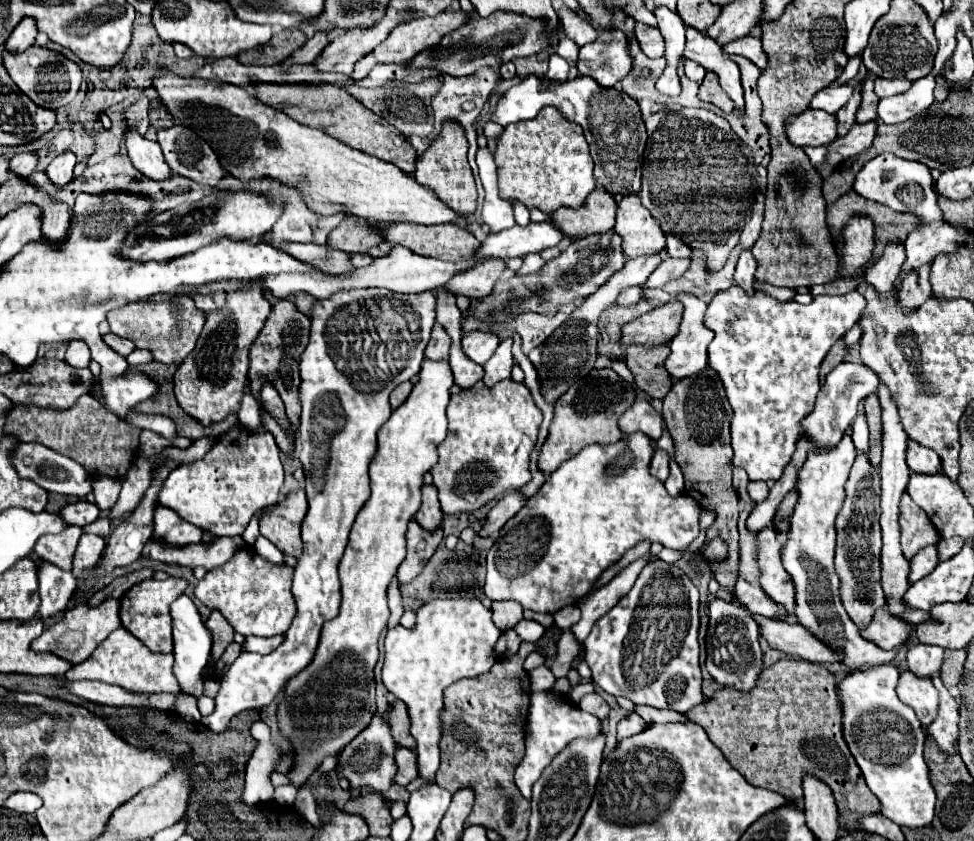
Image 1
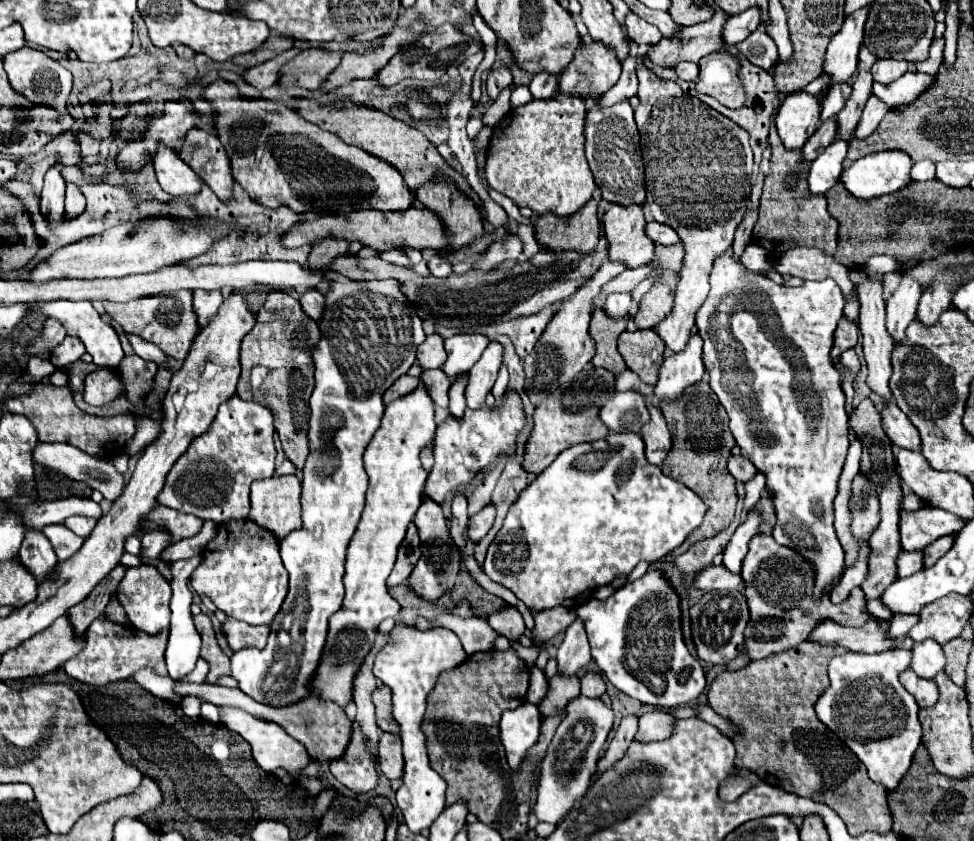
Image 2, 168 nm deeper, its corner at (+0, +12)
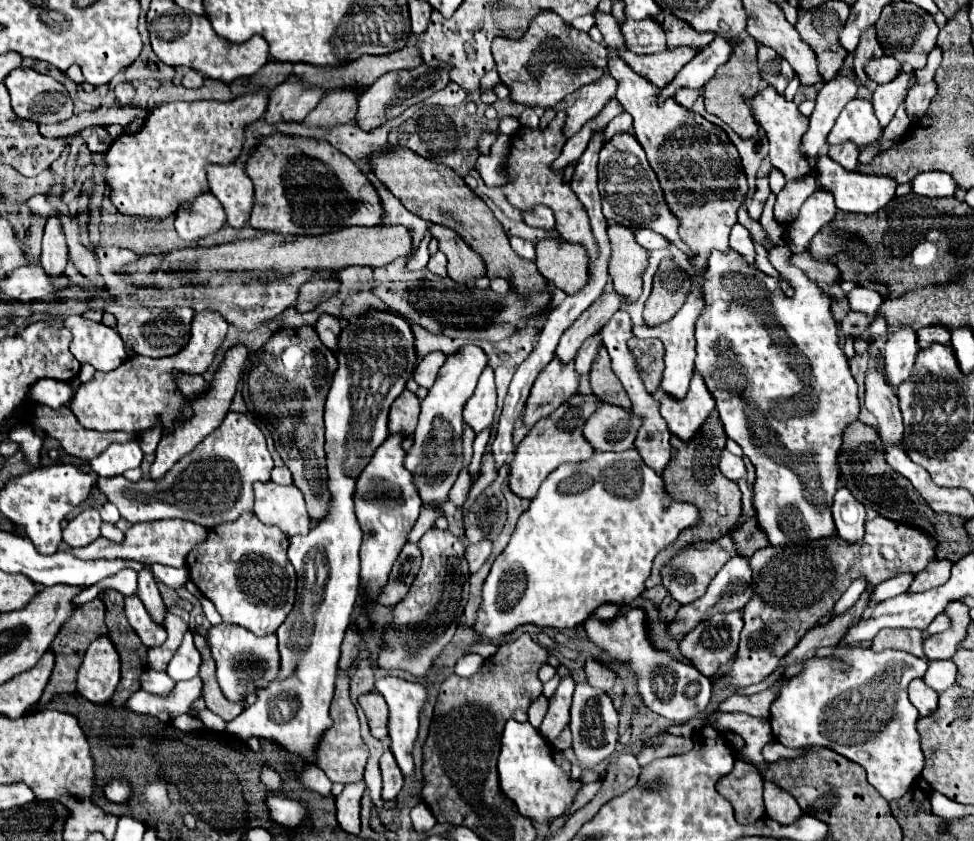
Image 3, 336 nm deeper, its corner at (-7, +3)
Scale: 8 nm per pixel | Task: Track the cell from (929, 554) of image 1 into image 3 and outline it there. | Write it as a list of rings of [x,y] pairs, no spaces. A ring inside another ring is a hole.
[[[914,573],[896,575],[896,577],[892,577],[892,579],[880,583],[878,587],[874,587],[870,601],[880,603],[880,601],[884,601],[884,599],[888,599],[888,597],[896,597],[896,595],[908,591],[908,587],[912,585],[912,581],[914,581]]]

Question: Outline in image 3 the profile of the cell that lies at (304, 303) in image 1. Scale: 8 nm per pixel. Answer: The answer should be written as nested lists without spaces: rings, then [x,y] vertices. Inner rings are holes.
[[[322,313],[322,315],[318,317],[316,325],[314,325],[314,329],[316,329],[320,341],[322,341],[328,349],[332,349],[332,351],[336,351],[336,339],[338,339],[340,327],[342,327],[342,325],[340,325],[340,319],[334,317],[334,315],[328,315],[328,313]]]

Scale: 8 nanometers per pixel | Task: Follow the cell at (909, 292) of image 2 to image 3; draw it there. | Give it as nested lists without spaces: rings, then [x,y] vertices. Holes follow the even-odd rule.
[[[902,325],[896,331],[886,333],[884,359],[888,363],[890,385],[898,387],[904,379],[908,379],[918,351],[920,351],[920,347],[916,341],[916,331],[912,327]]]

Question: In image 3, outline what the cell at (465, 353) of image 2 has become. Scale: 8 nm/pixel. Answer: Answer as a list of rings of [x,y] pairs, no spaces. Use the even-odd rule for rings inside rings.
[[[464,345],[460,351],[448,355],[444,367],[438,373],[436,383],[430,387],[426,399],[422,399],[422,411],[418,427],[414,431],[414,447],[406,455],[406,467],[414,473],[416,487],[424,503],[444,505],[448,491],[454,485],[462,467],[462,409],[472,397],[482,369],[488,365],[488,355],[476,345]]]

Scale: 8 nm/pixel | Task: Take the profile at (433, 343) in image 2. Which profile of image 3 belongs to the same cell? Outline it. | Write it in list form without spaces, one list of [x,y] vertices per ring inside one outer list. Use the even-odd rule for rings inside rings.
[[[432,351],[426,357],[422,357],[420,363],[416,365],[416,371],[414,371],[416,383],[420,387],[430,389],[432,383],[436,381],[436,375],[438,375],[440,367],[444,365],[444,359],[446,359],[446,355],[442,355],[442,351]]]

